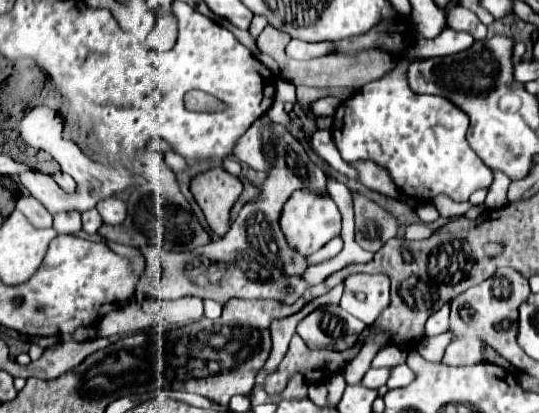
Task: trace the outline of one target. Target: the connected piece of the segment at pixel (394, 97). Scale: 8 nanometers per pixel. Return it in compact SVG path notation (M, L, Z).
M402 58L394 70L390 70L386 76L368 82L362 86L356 94L352 94L348 100L344 100L332 122L332 138L346 162L352 160L374 160L380 166L384 166L396 186L422 202L430 202L436 194L448 194L452 200L462 202L468 200L472 192L478 188L490 188L492 184L492 172L490 168L476 156L476 152L466 142L466 130L468 130L468 116L452 104L448 98L442 96L418 96L408 88L406 82L406 68L412 60Z

